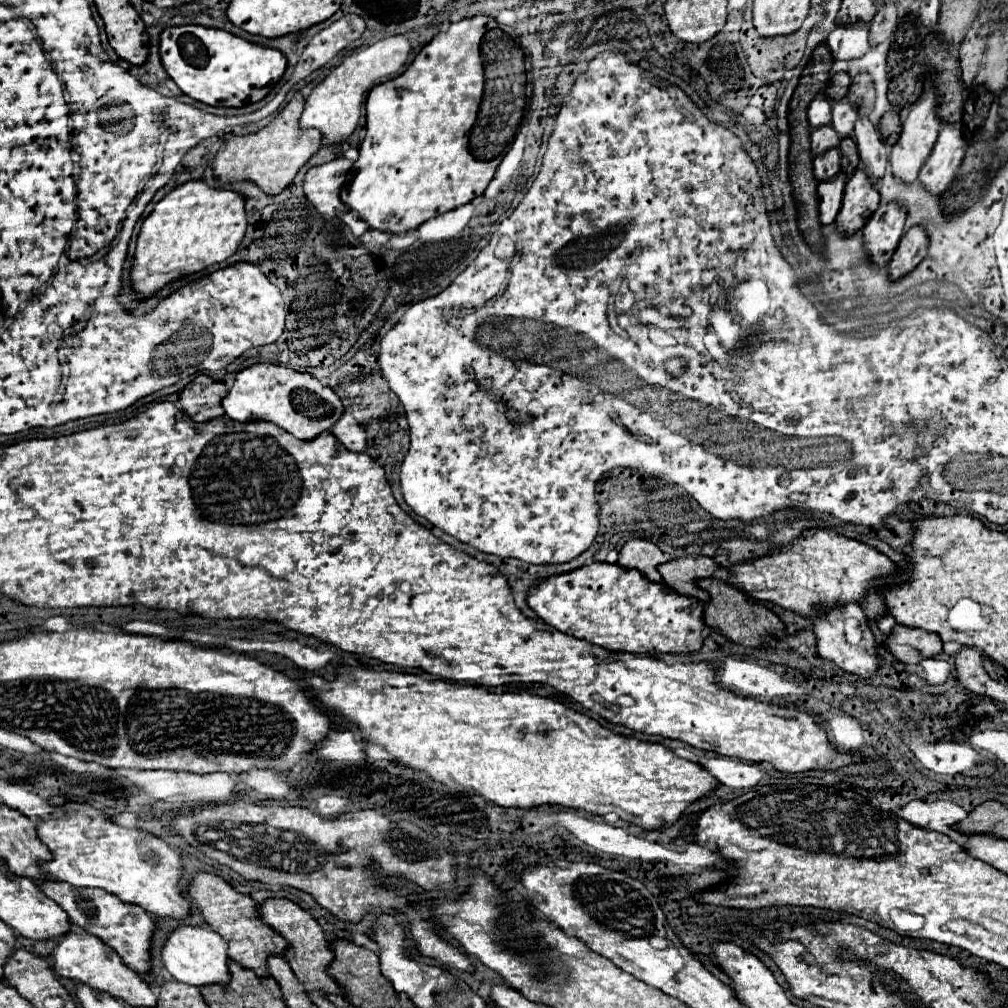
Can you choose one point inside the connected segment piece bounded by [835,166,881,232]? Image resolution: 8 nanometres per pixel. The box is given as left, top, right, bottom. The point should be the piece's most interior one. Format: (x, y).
(861, 199)

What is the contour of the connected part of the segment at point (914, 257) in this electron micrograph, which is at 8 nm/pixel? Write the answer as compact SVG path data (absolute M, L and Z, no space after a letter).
M915 224L913 228L909 228L903 234L903 238L889 262L889 276L893 280L897 280L897 278L905 276L907 272L911 272L927 256L927 248L929 248L929 236L923 226Z

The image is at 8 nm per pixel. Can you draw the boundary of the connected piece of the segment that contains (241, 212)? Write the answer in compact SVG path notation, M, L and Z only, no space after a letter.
M189 180L185 184L179 184L177 188L173 188L165 198L161 198L155 204L153 212L147 216L147 220L141 226L133 272L131 272L135 290L141 294L141 298L145 298L145 296L151 296L157 290L161 290L165 284L177 280L179 276L201 272L211 264L219 264L219 262L227 260L241 244L245 228L247 228L245 198L239 192L211 188L205 180Z

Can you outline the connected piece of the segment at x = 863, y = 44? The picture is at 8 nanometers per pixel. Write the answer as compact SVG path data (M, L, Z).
M853 22L837 26L829 38L827 46L831 48L831 54L835 60L851 60L865 54L869 48L869 22Z

